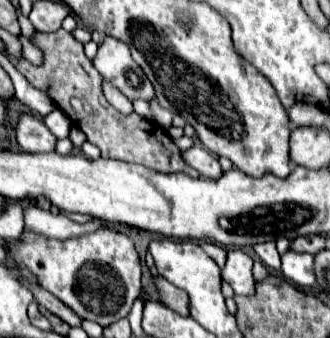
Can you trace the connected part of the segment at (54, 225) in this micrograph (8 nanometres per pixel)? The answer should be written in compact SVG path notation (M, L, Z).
M30 206L24 212L25 231L36 232L36 234L42 234L42 236L48 236L48 238L58 238L58 240L96 232L104 226L108 226L108 224L104 220L98 220L98 218L94 218L86 224L78 224L78 222L72 222L70 218L66 218L60 212L44 212L36 206Z

